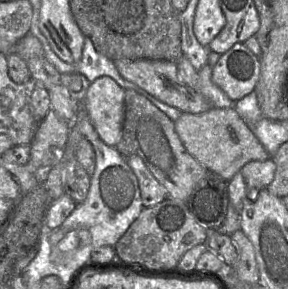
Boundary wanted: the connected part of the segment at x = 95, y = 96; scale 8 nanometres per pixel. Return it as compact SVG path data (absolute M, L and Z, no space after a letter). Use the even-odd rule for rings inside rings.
M108 76L97 78L87 89L83 109L100 139L109 147L116 147L122 138L124 98L125 89Z

